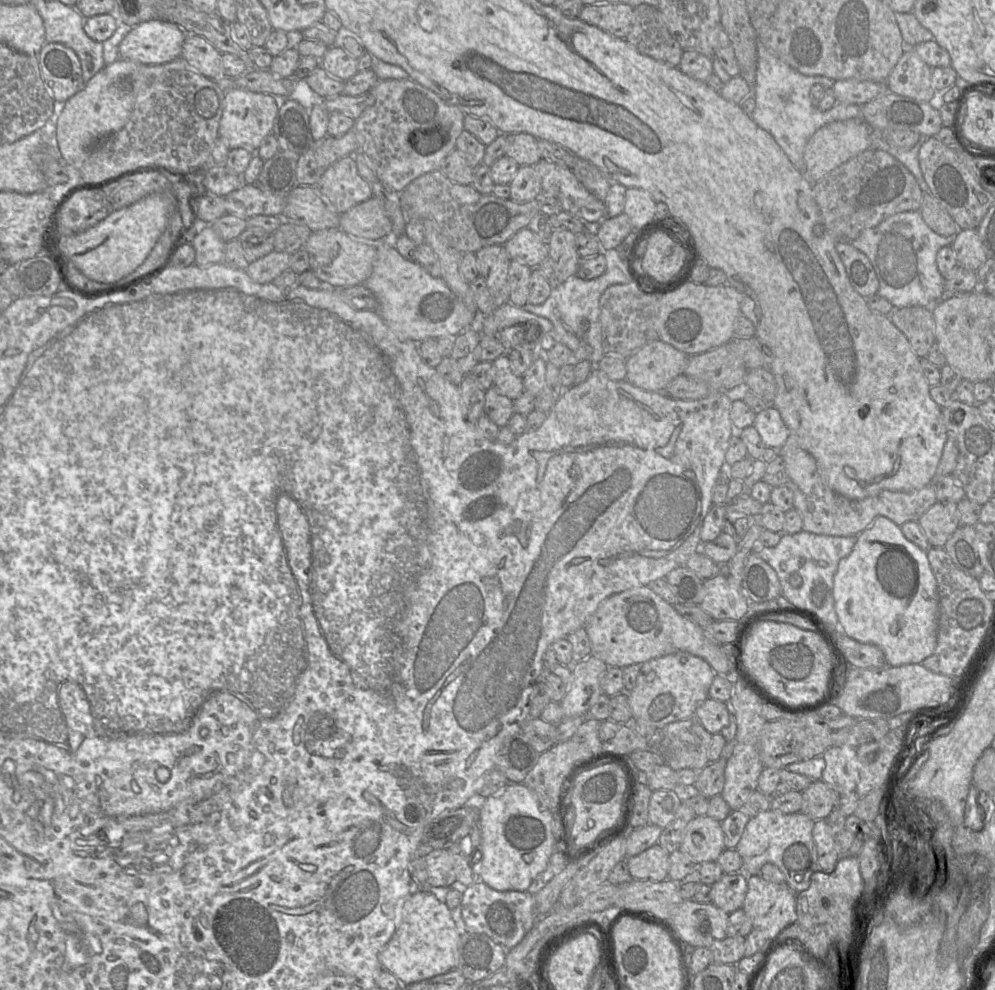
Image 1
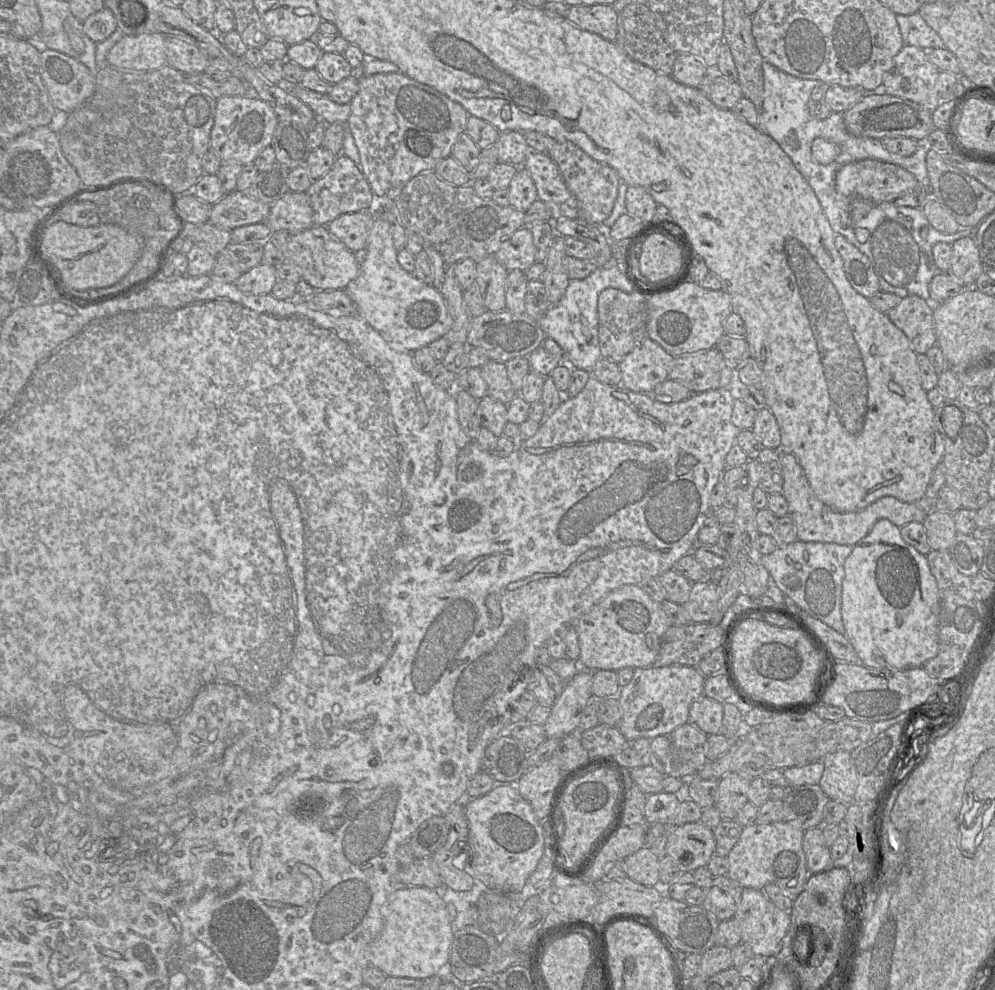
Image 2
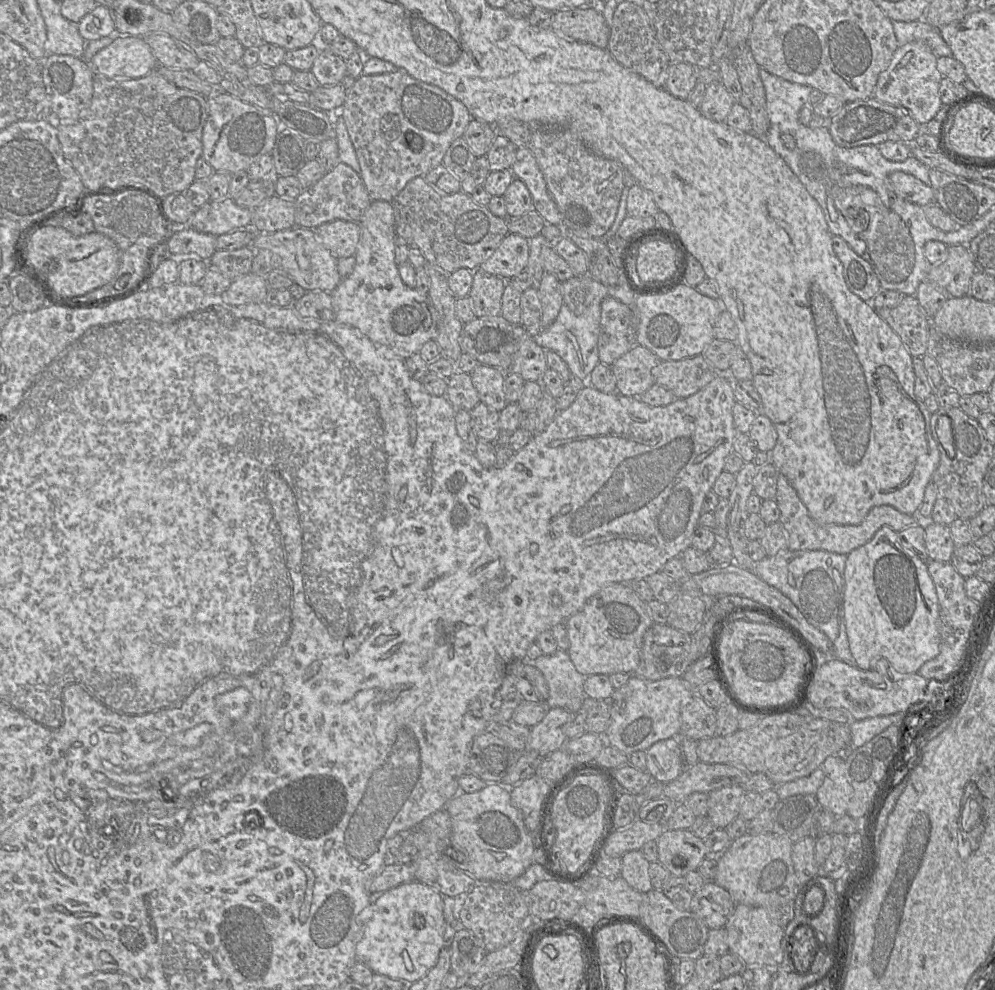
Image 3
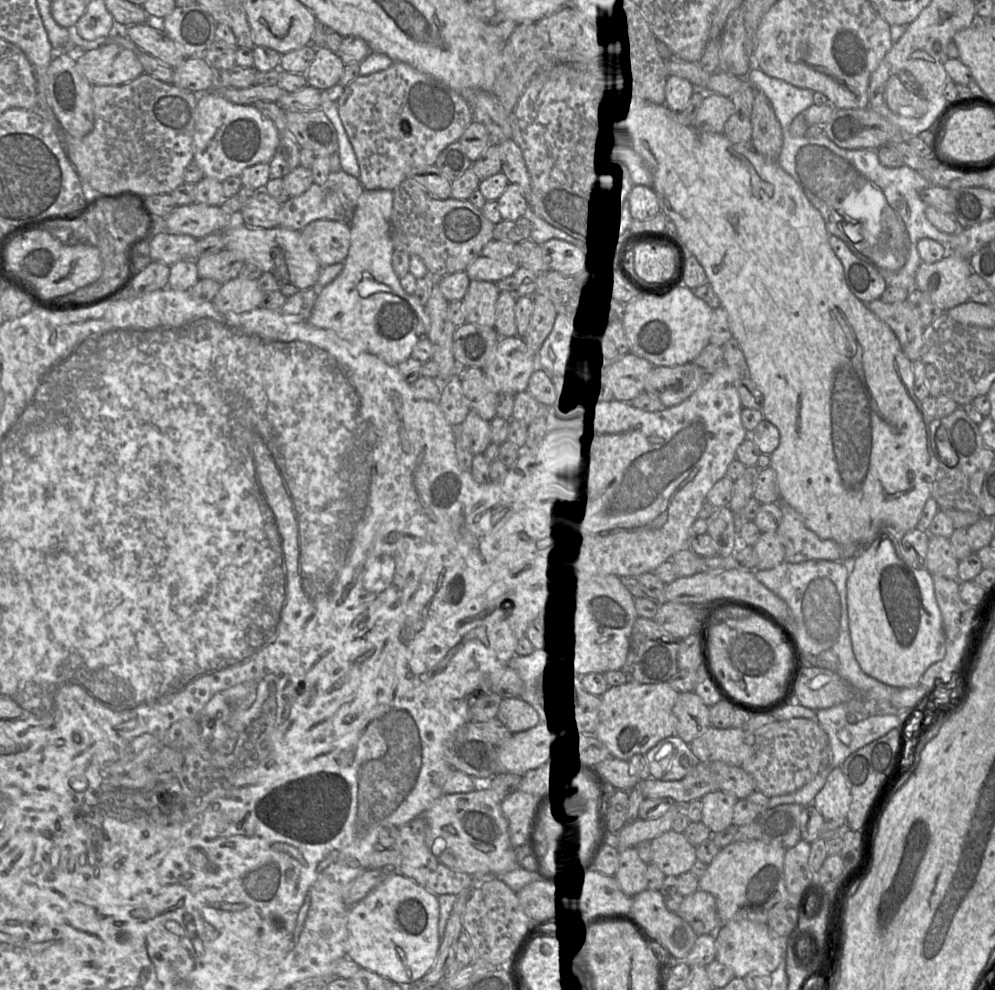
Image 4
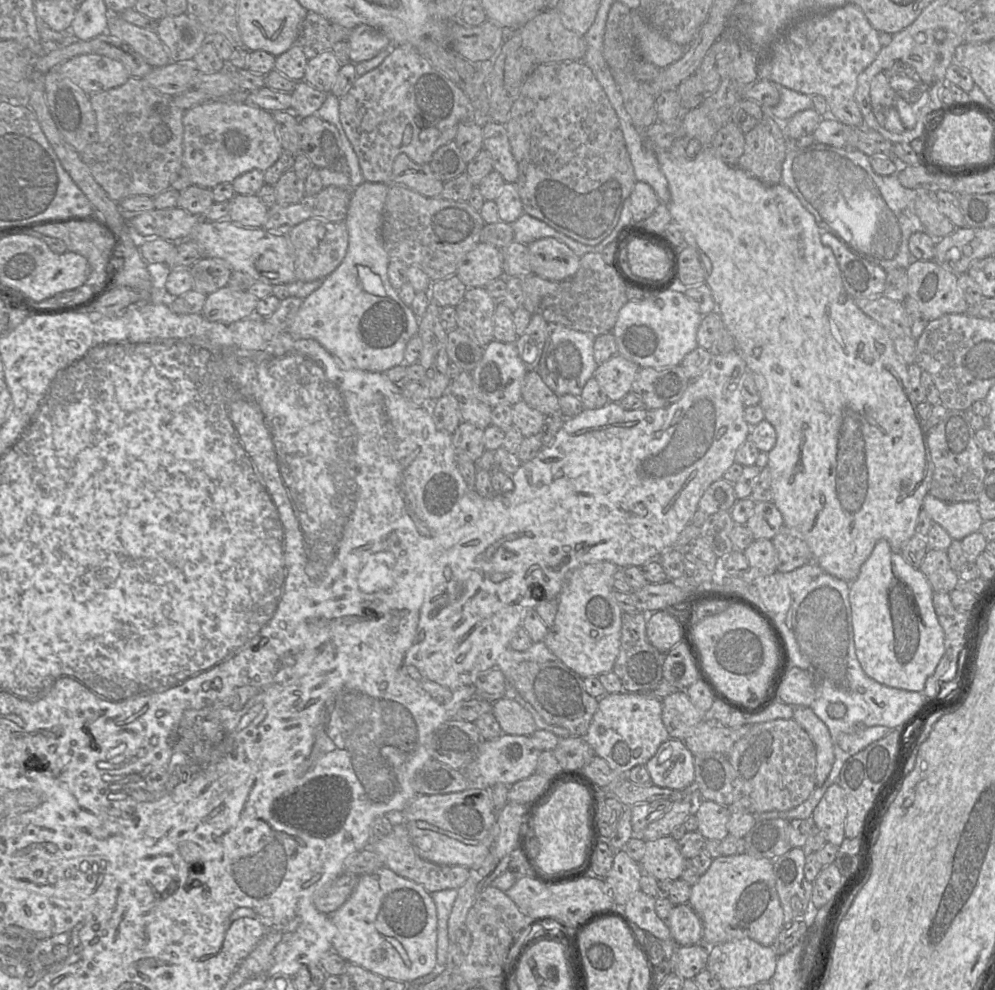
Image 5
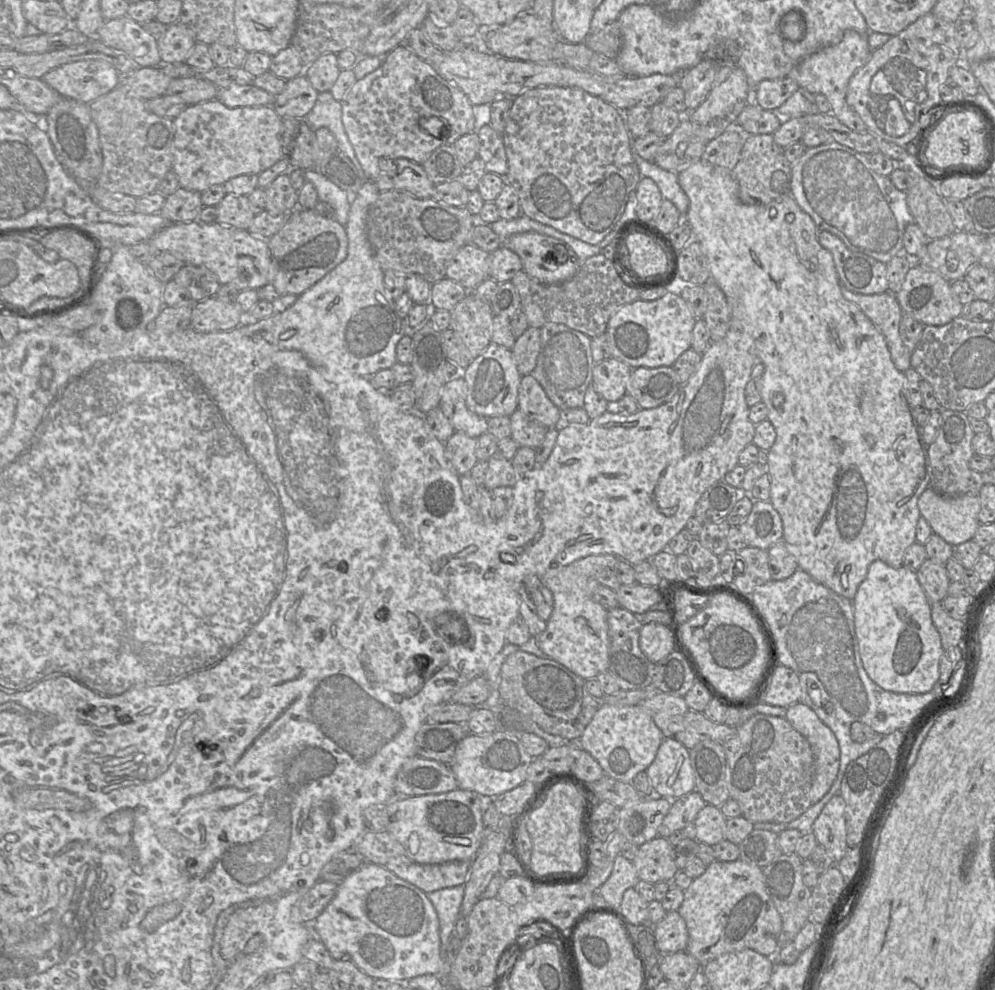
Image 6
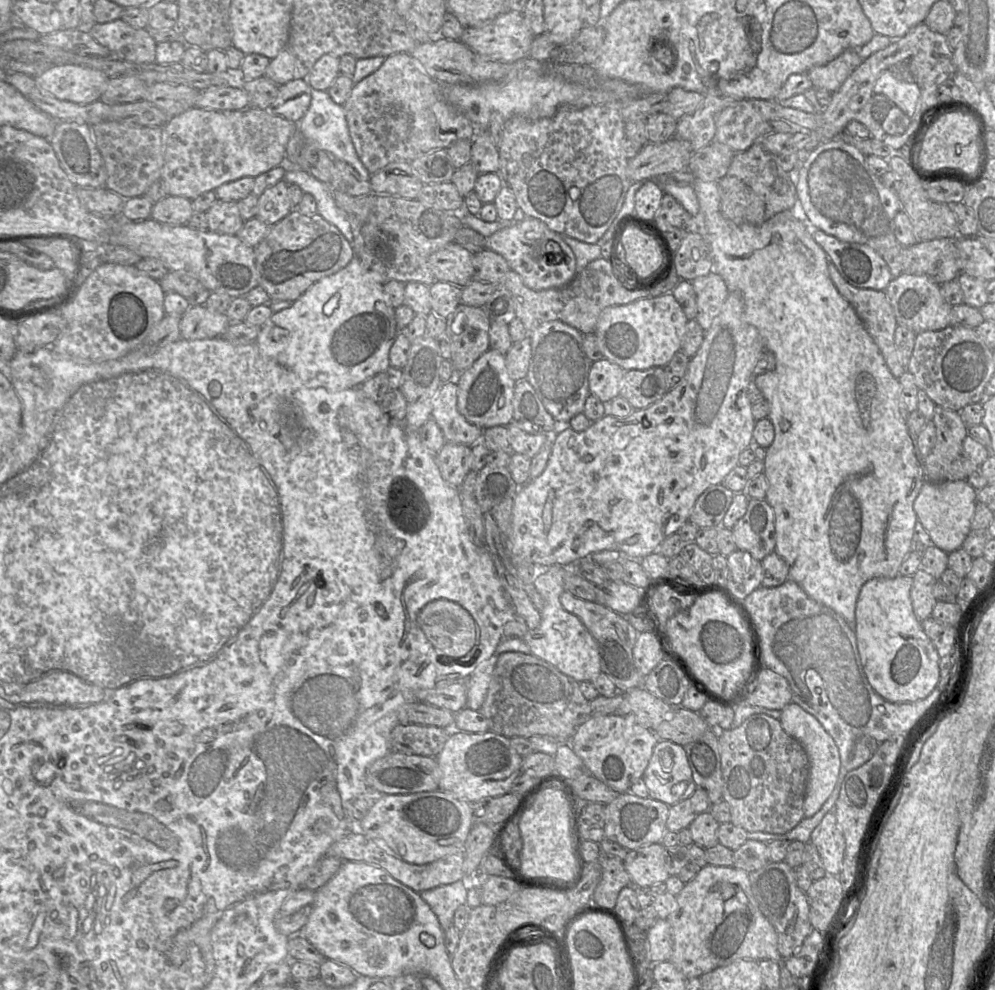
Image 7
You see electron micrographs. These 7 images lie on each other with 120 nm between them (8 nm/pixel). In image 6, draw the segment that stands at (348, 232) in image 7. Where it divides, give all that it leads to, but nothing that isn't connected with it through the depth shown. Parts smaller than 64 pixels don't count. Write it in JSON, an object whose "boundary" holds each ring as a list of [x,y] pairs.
{"boundary":[[[316,169],[305,170],[307,181],[313,183],[318,193],[318,200],[328,204],[333,210],[333,218],[345,226],[348,221],[351,195],[332,183]]]}

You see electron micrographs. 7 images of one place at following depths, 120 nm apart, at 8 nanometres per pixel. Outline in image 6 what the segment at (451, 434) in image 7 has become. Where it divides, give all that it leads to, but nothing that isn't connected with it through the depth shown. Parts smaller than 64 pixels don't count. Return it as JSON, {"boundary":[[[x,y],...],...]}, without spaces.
{"boundary":[[[464,377],[444,384],[439,407],[449,419],[455,431],[478,438],[488,428],[488,418],[470,411],[466,406],[466,382]]]}

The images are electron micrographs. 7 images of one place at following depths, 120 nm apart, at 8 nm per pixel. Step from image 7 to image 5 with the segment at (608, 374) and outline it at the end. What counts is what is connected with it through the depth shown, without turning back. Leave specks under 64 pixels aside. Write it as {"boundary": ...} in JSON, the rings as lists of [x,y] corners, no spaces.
{"boundary":[[[618,354],[598,365],[594,378],[610,402],[618,403],[632,391],[632,383],[639,370],[637,364]]]}

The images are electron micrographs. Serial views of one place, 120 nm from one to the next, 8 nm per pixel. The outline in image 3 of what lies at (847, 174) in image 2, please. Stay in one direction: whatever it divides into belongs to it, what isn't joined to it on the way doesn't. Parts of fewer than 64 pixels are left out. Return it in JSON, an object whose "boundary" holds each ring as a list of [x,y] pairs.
{"boundary":[[[895,171],[889,174],[888,180],[892,191],[901,199],[921,207],[935,202],[931,185],[926,185],[915,176]]]}

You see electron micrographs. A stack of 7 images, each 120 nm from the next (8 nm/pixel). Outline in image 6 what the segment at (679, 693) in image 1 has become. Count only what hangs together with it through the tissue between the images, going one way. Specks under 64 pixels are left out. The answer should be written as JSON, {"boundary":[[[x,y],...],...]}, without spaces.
{"boundary":[[[600,703],[577,745],[597,760],[605,775],[631,783],[639,772],[646,771],[653,762],[663,739],[663,733],[642,705],[616,706]]]}

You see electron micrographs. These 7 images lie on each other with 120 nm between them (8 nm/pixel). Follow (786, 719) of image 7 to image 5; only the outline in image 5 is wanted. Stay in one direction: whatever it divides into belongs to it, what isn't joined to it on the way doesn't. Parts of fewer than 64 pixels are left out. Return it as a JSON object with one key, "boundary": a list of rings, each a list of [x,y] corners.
{"boundary":[[[793,706],[793,720],[810,736],[816,750],[815,783],[819,787],[827,779],[834,763],[834,750],[827,726],[807,706]]]}

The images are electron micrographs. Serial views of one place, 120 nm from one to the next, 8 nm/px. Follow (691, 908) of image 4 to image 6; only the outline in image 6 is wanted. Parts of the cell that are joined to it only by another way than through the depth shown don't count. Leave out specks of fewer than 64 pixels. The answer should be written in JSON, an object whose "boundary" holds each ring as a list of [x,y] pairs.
{"boundary":[[[669,911],[654,925],[656,948],[661,954],[685,951],[688,931],[684,919],[678,911]]]}

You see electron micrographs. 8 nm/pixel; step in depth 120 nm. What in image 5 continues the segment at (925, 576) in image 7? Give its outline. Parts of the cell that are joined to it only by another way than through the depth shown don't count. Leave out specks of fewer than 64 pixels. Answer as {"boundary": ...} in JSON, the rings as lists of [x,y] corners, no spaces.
{"boundary":[[[929,549],[919,570],[926,576],[934,592],[951,592],[960,581],[959,574],[950,566],[947,551]]]}

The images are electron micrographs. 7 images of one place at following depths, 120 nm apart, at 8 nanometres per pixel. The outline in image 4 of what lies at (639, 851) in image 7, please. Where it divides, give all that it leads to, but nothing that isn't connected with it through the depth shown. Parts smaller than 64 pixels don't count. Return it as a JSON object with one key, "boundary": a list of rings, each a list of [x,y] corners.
{"boundary":[[[669,830],[650,841],[652,863],[666,876],[679,876],[690,871],[697,861],[696,847],[683,833]]]}

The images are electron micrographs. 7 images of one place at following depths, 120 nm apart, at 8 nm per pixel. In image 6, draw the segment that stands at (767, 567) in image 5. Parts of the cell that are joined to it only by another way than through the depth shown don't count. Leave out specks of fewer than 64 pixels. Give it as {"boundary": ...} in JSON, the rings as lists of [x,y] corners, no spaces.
{"boundary":[[[746,546],[736,552],[736,559],[744,562],[744,571],[735,575],[731,583],[744,594],[751,595],[754,589],[772,580],[767,550]]]}

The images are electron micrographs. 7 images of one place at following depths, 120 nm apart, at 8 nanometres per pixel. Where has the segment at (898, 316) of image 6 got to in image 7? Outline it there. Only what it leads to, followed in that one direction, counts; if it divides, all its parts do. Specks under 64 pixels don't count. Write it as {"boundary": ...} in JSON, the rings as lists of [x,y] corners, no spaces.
{"boundary":[[[830,261],[828,263],[828,270],[830,278],[837,288],[838,292],[855,309],[858,317],[862,320],[868,333],[878,346],[887,367],[889,368],[893,376],[898,379],[906,371],[906,368],[900,360],[899,351],[897,350],[895,345],[894,334],[898,324],[893,308],[887,298],[885,291],[857,288],[852,286],[840,275],[835,265]]]}

